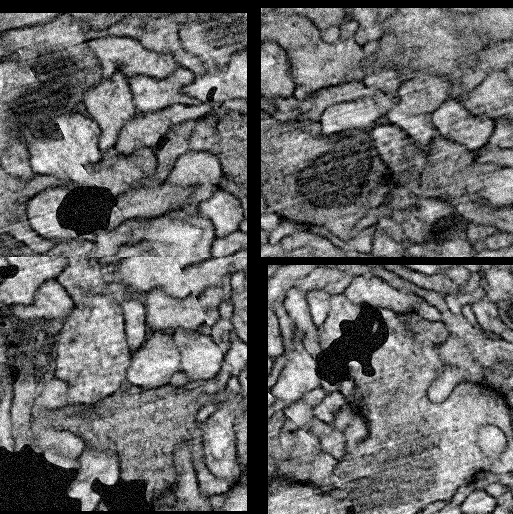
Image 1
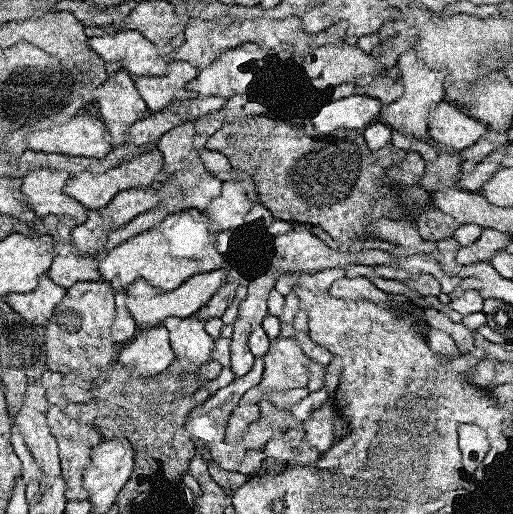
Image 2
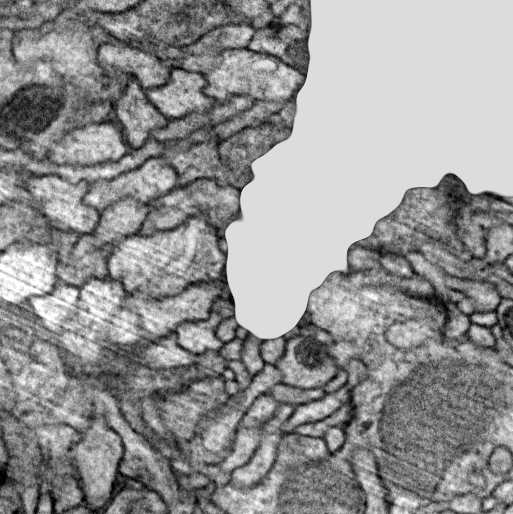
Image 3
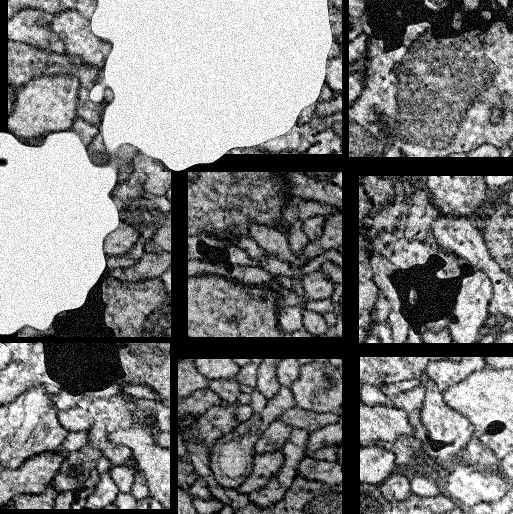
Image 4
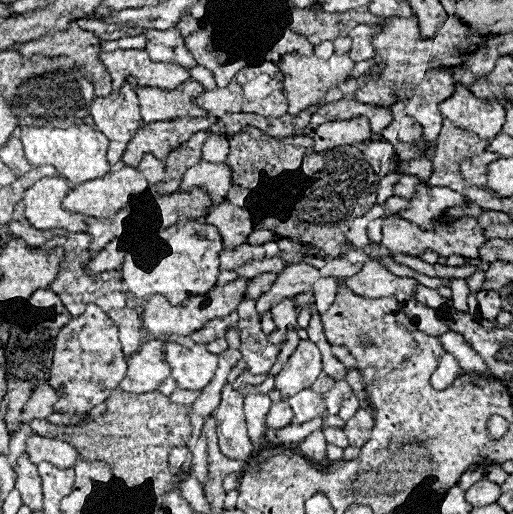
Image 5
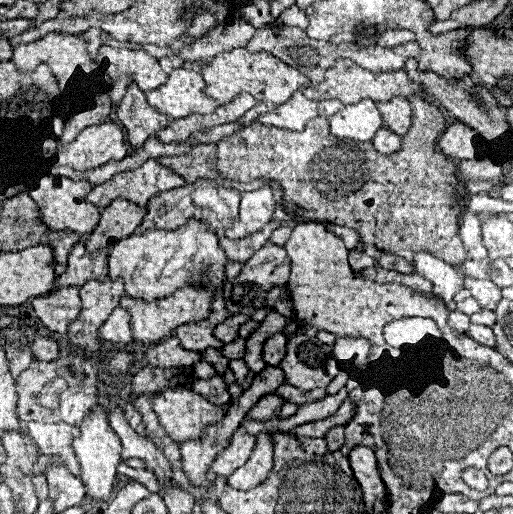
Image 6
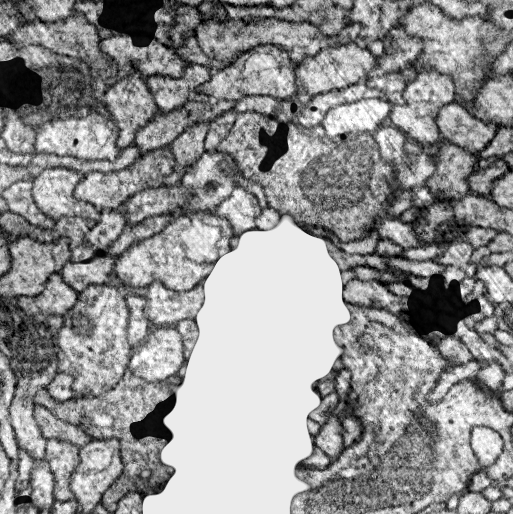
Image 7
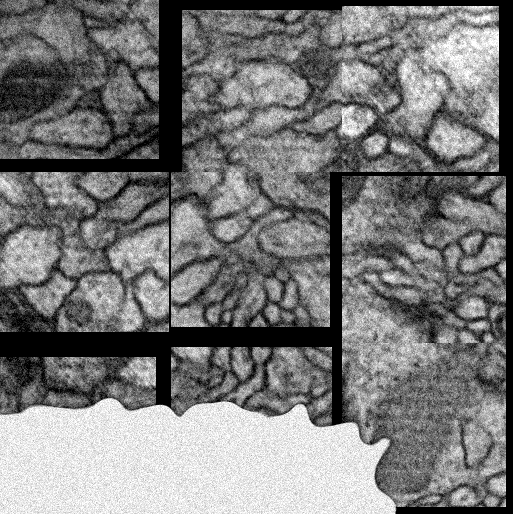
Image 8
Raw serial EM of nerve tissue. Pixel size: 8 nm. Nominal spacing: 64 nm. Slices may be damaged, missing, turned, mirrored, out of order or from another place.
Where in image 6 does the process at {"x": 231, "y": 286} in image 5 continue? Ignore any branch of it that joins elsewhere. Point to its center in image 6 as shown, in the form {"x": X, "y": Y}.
{"x": 150, "y": 322}

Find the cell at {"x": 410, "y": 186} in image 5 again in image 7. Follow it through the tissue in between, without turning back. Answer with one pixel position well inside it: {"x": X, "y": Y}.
{"x": 422, "y": 197}

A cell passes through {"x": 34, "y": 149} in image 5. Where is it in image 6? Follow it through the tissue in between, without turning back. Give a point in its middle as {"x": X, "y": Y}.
{"x": 96, "y": 145}

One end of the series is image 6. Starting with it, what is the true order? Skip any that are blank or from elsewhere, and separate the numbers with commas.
6, 3, 4, 8, 2, 7, 1, 5

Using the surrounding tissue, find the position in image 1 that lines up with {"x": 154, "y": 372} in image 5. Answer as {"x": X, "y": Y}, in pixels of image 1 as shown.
{"x": 159, "y": 365}

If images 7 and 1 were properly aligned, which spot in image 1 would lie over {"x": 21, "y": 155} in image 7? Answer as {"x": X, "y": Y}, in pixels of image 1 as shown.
{"x": 17, "y": 177}

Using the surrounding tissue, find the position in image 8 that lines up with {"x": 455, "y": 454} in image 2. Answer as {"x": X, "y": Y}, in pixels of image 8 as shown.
{"x": 459, "y": 450}

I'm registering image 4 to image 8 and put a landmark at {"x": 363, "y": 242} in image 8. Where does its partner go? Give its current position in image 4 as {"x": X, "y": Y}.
{"x": 206, "y": 223}

